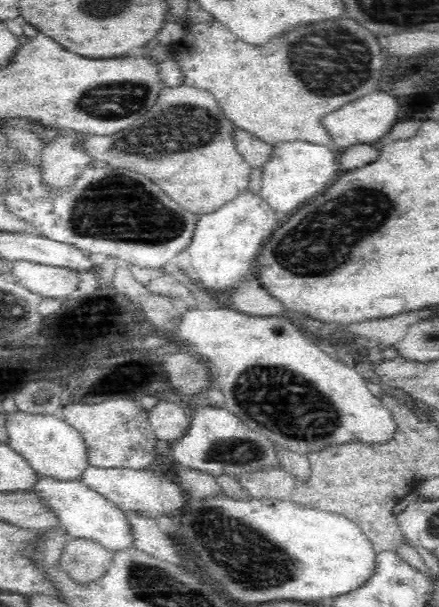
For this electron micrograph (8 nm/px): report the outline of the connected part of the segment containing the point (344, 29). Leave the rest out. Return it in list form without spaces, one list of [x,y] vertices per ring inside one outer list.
[[[349,16],[299,24],[295,30],[291,27],[291,30],[257,46],[237,40],[217,19],[187,23],[185,36],[180,44],[173,46],[170,54],[179,64],[185,86],[207,90],[235,127],[243,128],[273,146],[289,139],[301,139],[332,148],[330,136],[322,128],[320,118],[352,100],[375,92],[383,62],[375,36]]]

